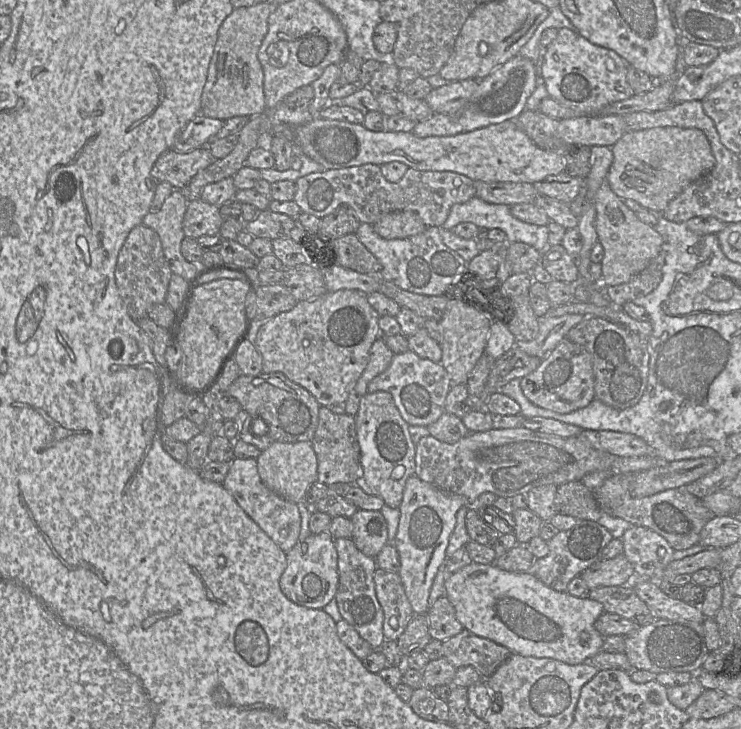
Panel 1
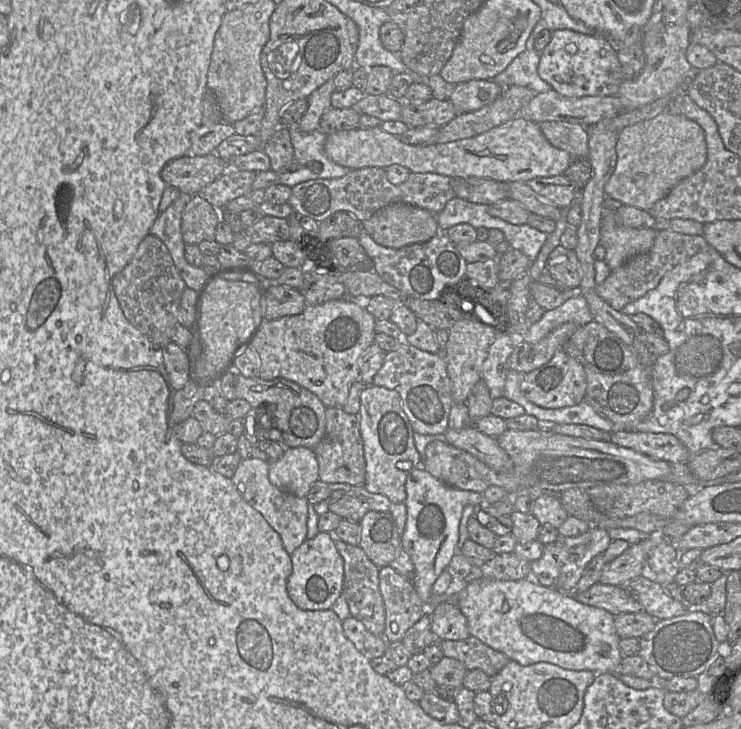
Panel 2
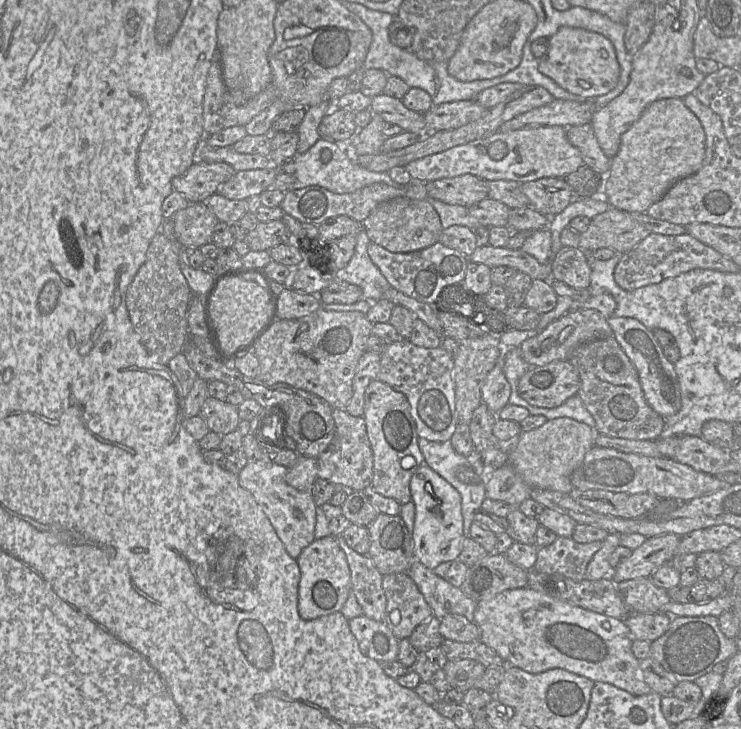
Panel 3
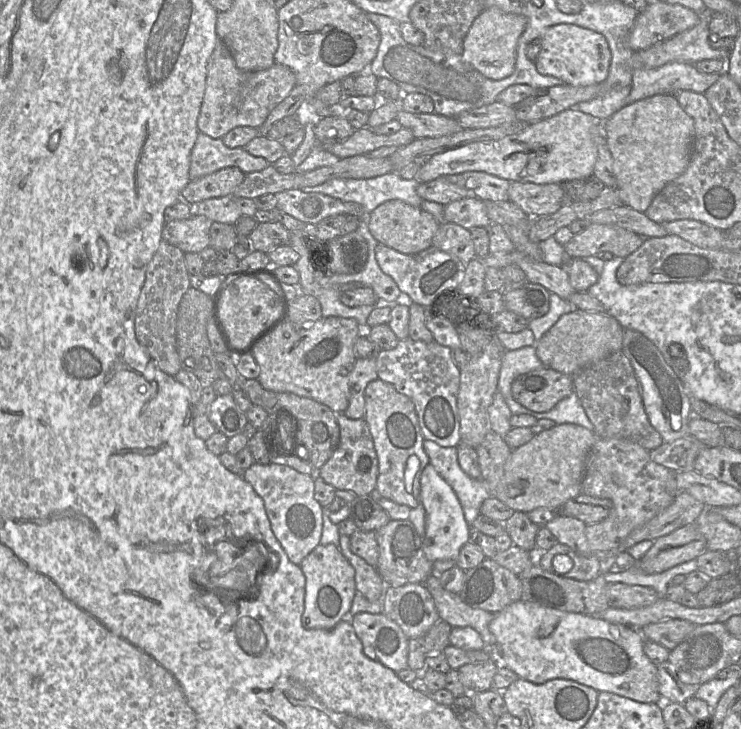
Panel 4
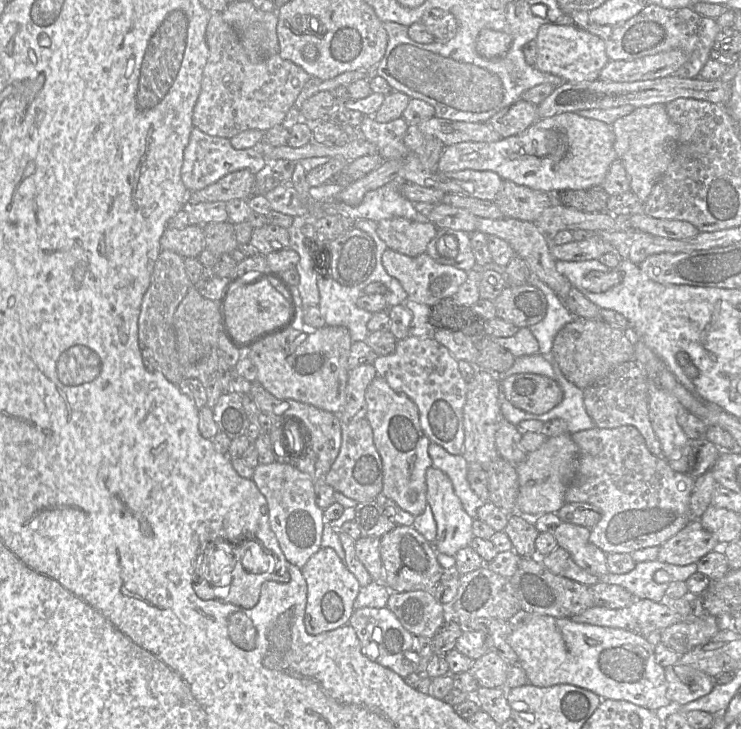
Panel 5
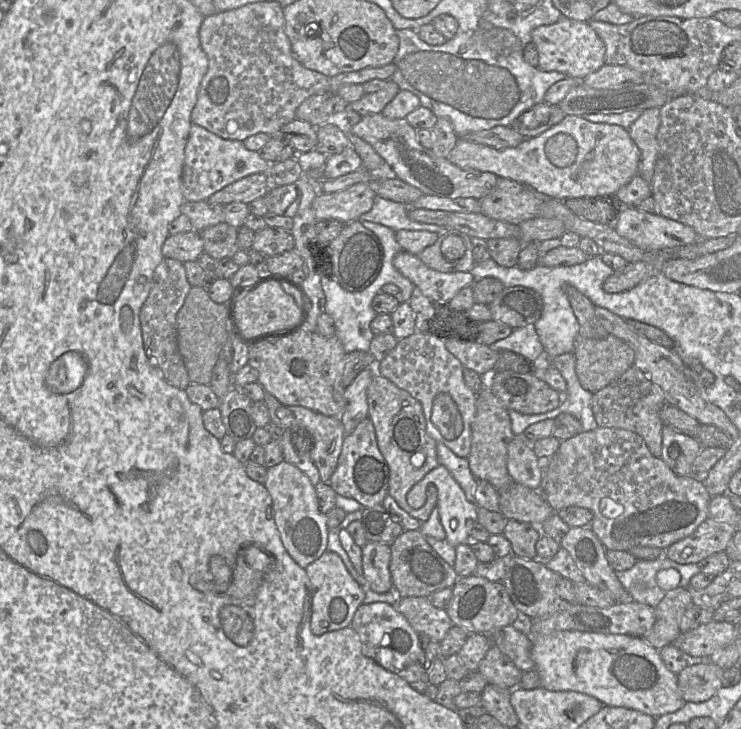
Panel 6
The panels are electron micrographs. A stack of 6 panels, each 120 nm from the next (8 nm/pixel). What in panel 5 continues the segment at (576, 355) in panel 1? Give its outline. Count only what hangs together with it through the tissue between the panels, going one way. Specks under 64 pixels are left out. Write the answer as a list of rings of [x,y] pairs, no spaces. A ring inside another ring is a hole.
[[[513,374],[500,382],[506,399],[516,408],[541,415],[563,400],[563,390],[555,379],[533,374]]]

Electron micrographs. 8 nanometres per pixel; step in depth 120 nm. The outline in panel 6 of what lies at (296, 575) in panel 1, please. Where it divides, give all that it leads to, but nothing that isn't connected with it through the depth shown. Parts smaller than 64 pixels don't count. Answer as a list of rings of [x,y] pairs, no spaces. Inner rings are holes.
[[[327,550],[320,558],[310,563],[305,571],[312,587],[312,633],[320,636],[350,626],[355,612],[363,604],[365,592],[351,576],[341,557]]]

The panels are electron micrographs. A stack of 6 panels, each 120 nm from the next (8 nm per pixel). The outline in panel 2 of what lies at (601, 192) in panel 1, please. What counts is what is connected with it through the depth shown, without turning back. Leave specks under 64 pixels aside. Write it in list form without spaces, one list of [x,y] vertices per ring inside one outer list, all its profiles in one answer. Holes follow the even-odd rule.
[[[603,208],[599,244],[606,250],[604,261],[611,271],[616,269],[631,257],[647,252],[657,233],[654,227],[636,229],[620,226],[615,221],[614,211]]]

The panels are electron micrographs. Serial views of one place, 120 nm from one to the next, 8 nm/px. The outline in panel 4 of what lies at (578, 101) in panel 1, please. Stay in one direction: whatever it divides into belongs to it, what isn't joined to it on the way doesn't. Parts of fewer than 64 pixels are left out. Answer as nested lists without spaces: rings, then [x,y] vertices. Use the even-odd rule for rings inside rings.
[[[573,24],[548,27],[541,36],[541,50],[534,60],[537,71],[572,86],[600,84],[606,80],[611,63],[607,39],[599,32]]]

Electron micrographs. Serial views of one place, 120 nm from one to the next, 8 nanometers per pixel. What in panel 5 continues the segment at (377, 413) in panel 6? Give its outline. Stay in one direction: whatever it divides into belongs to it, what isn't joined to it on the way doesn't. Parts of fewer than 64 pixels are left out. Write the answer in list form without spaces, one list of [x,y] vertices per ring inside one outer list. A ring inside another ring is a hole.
[[[378,375],[368,385],[365,400],[365,419],[372,428],[374,444],[382,460],[382,494],[416,517],[422,514],[428,505],[426,471],[432,466],[428,453],[431,441],[421,428],[418,407],[405,394],[395,392],[386,380]],[[411,492],[418,494],[415,502],[410,501]]]

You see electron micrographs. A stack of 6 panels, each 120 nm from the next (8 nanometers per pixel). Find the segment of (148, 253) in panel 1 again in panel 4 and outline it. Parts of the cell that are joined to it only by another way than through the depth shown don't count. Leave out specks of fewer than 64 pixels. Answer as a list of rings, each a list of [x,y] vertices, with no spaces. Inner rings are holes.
[[[162,240],[146,270],[144,284],[137,301],[134,330],[136,339],[146,349],[160,370],[175,376],[182,368],[177,350],[176,322],[179,304],[190,287],[190,274],[185,253]]]

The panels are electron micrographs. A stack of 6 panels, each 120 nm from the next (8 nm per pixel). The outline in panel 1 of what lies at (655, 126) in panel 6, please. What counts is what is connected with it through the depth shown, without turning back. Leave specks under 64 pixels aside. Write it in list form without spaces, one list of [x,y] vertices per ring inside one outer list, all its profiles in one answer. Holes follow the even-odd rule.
[[[657,127],[628,131],[611,147],[613,162],[607,175],[611,190],[622,200],[634,200],[643,207],[663,212],[669,202],[688,185],[707,174],[715,165],[715,158],[705,134],[696,128]]]

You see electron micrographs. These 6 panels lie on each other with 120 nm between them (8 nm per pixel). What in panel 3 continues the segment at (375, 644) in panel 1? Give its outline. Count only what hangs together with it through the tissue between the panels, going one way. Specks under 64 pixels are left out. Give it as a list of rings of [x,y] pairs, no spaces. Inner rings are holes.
[[[337,537],[337,542],[344,551],[351,573],[351,592],[356,596],[363,615],[384,621],[387,599],[382,586],[383,576],[368,555],[363,555]]]

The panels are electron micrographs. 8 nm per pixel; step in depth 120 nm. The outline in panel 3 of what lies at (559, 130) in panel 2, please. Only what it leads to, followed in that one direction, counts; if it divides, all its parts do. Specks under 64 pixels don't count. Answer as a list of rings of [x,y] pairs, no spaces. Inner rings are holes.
[[[590,123],[566,128],[569,142],[581,153],[585,165],[600,174],[607,174],[610,161],[601,149]]]

